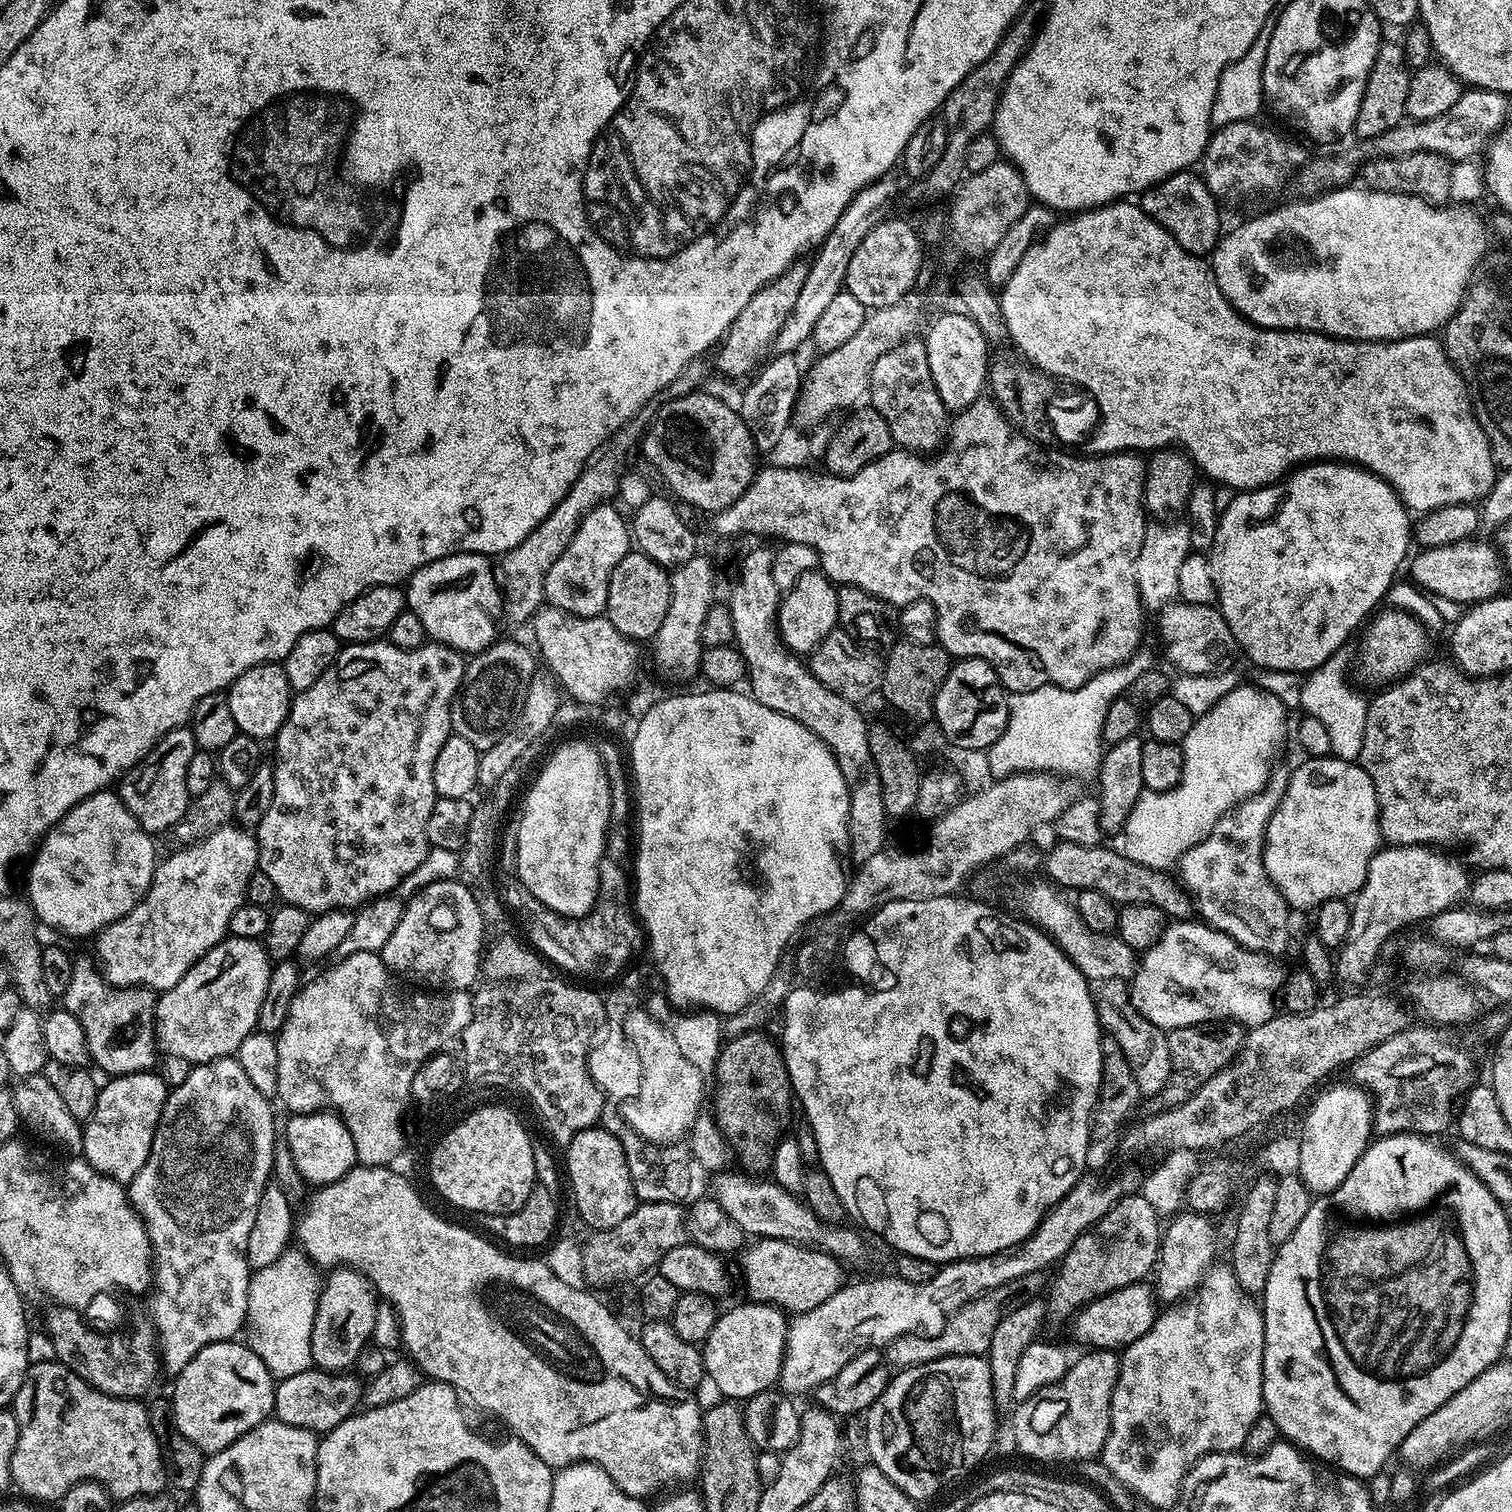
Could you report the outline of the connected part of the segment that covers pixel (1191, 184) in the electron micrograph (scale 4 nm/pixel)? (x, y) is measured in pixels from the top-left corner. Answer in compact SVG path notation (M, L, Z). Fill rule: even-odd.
M1185 170L1158 182L1153 188L1147 188L1139 197L1140 209L1158 226L1162 226L1190 254L1204 258L1216 249L1220 241L1220 208L1217 197L1204 185L1195 171Z

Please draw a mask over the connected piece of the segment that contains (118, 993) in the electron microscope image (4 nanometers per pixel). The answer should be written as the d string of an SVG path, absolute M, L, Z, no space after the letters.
M88 960L75 961L70 986L62 997L63 1011L74 1014L82 1030L86 1030L91 1063L108 1072L109 1077L129 1076L131 1072L151 1069L158 1057L154 1035L157 993L151 988L118 988L109 984L103 971L93 961L92 964Z

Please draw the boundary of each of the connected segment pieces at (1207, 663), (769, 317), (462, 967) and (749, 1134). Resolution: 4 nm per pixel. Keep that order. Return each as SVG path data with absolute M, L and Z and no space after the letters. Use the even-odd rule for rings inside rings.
M1173 602L1159 609L1160 640L1164 643L1164 656L1177 668L1177 673L1192 676L1208 673L1227 672L1238 657L1238 645L1230 626L1226 626L1226 618L1220 613L1219 607L1212 604L1185 604Z
M797 262L789 266L778 278L771 280L769 284L763 284L742 306L738 318L729 326L727 333L719 345L720 353L716 356L716 368L724 376L742 376L750 371L756 363L761 363L760 355L769 351L772 345L772 339L782 328L782 322L790 318L794 310L794 305L798 299L798 293L802 291L802 286L806 283L806 274L808 273L808 264Z
M459 879L434 882L404 904L404 913L398 926L394 926L394 934L386 938L386 946L378 955L393 977L401 976L402 979L424 988L420 990L435 990L440 994L468 992L477 987L476 979L481 979L482 976L482 953L486 948L484 927L484 915L478 910L474 893L467 886L461 884Z
M763 1031L729 1039L720 1049L715 1080L714 1119L725 1141L736 1140L734 1156L740 1159L739 1167L752 1174L767 1173L776 1147L785 1139L784 1131L792 1120L792 1104L794 1108L792 1083L781 1045Z

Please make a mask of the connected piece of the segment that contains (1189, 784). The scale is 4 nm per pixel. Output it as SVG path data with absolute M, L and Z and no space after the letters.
M1241 683L1230 690L1209 712L1197 715L1192 722L1190 734L1183 742L1184 773L1178 783L1165 792L1140 793L1134 810L1124 827L1122 851L1134 862L1161 870L1179 865L1180 860L1190 849L1198 846L1214 830L1216 823L1235 808L1242 800L1249 800L1258 794L1272 775L1276 751L1284 744L1284 704L1272 692L1264 688L1251 688Z

